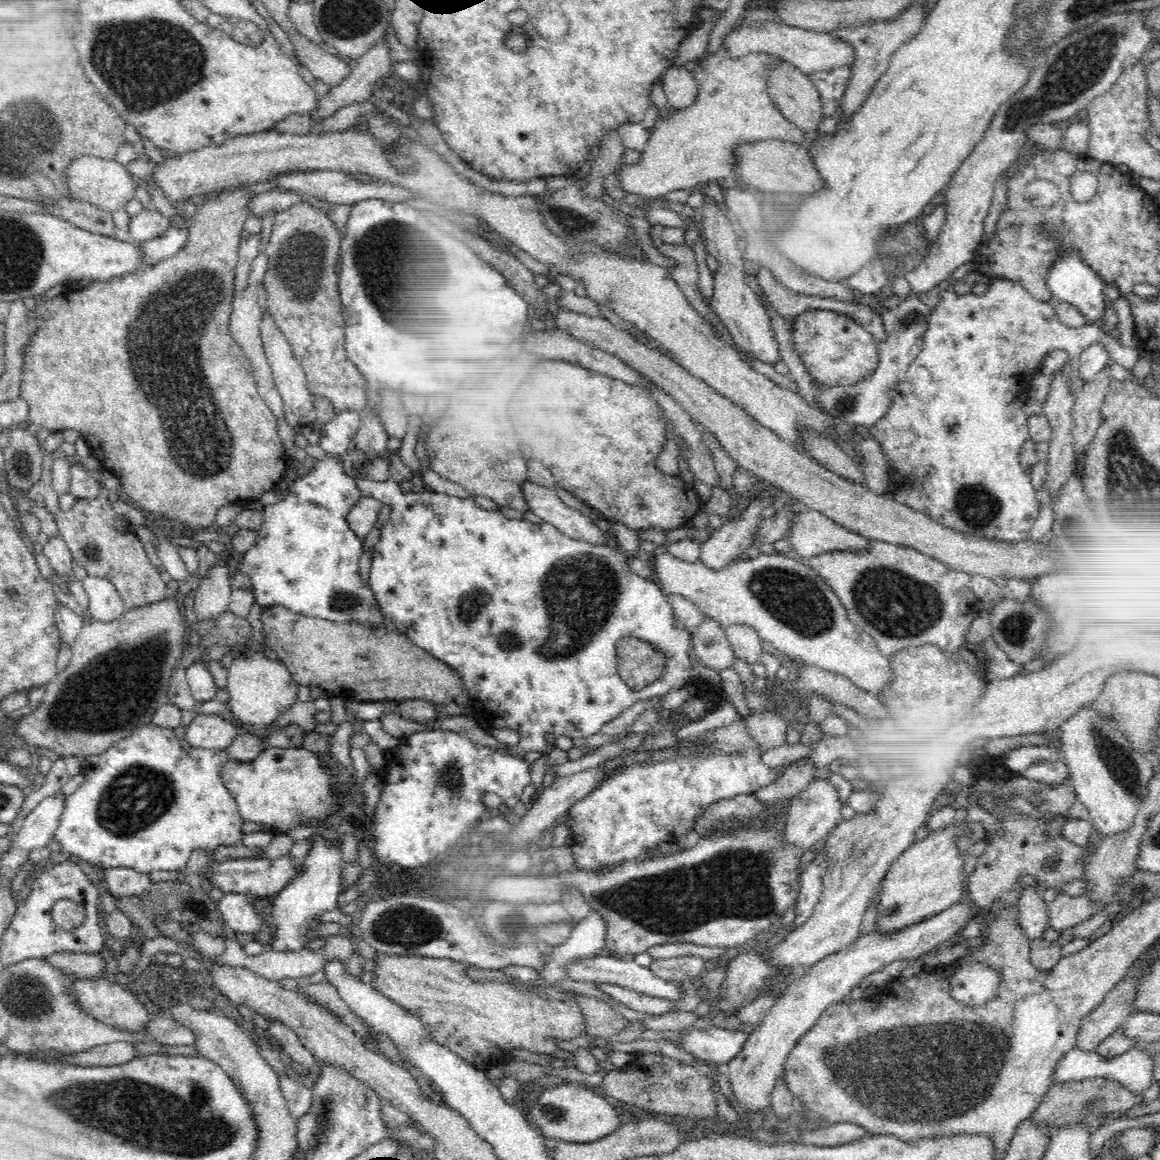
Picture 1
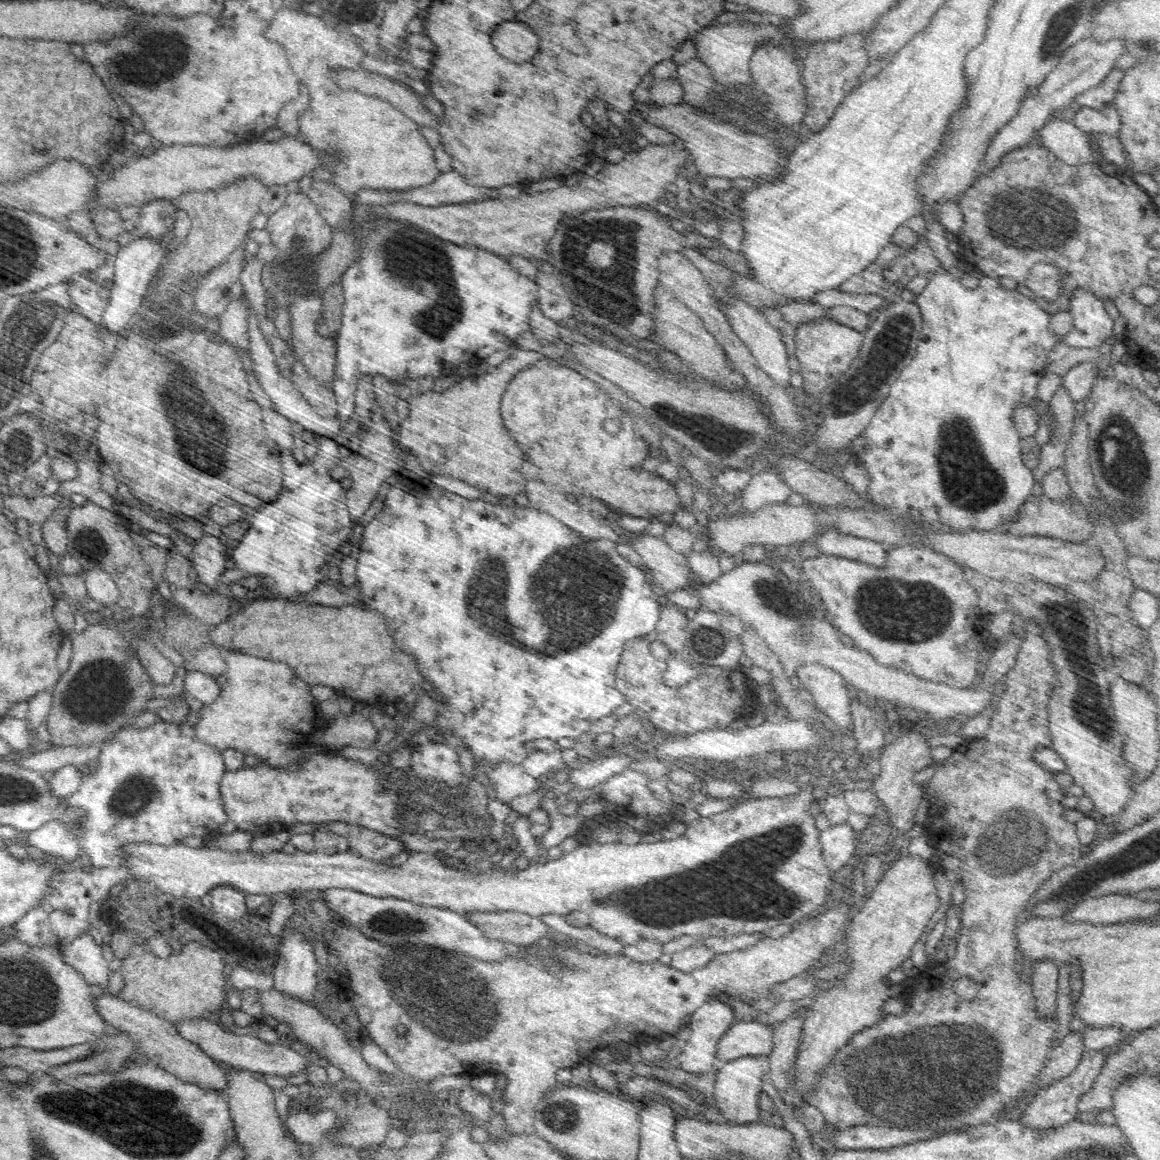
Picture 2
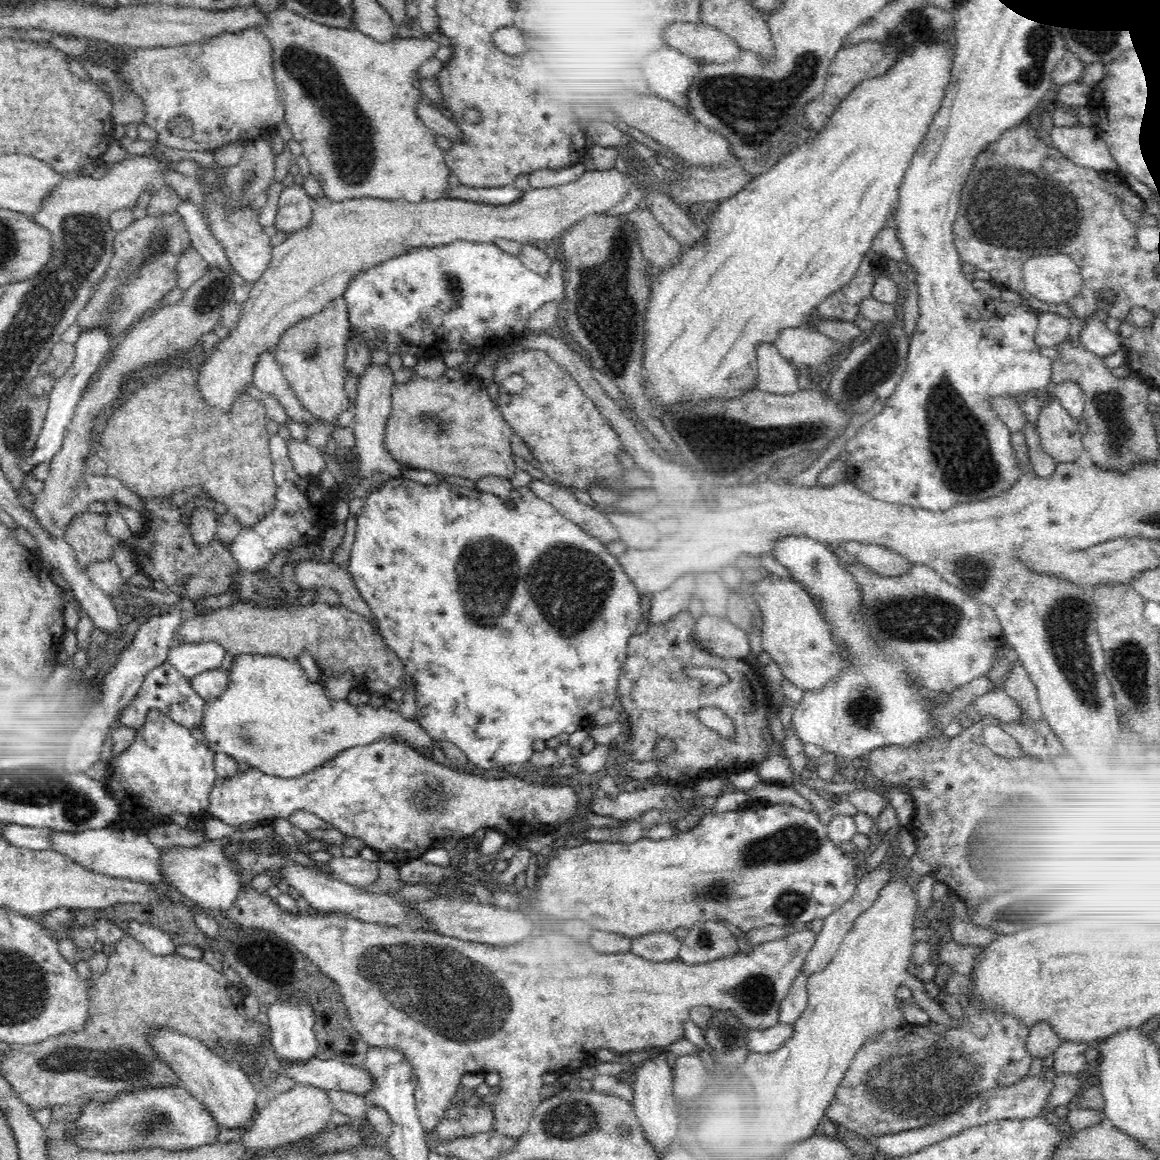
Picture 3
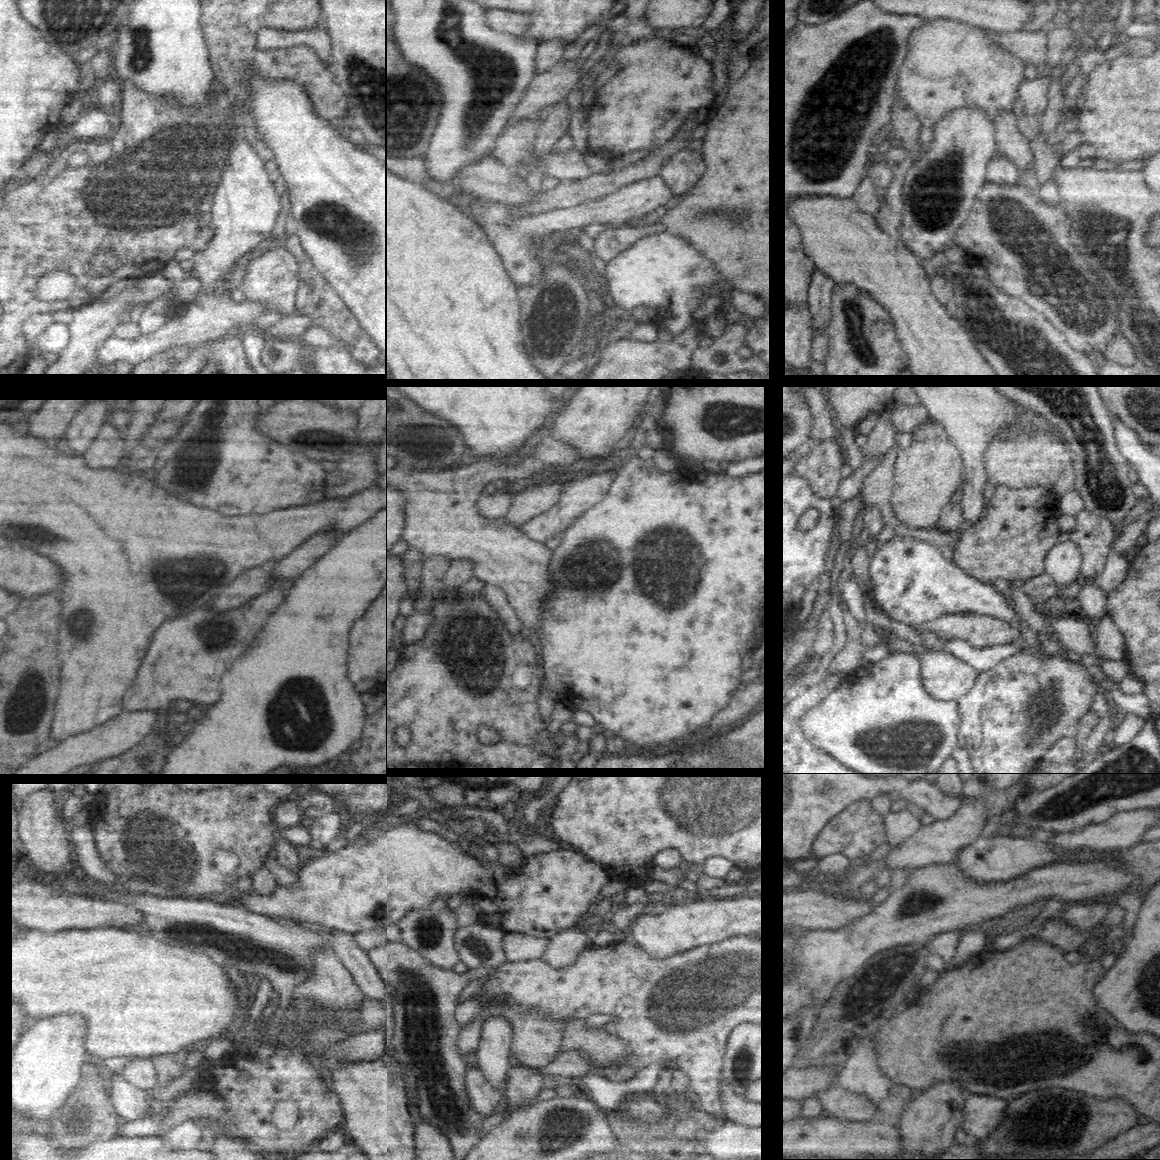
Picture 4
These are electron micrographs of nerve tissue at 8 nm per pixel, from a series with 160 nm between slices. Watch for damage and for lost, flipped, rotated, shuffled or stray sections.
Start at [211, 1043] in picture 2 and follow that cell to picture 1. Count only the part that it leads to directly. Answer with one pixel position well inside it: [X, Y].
[32, 1010]

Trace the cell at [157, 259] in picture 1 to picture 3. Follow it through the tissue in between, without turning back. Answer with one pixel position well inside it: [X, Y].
[93, 345]

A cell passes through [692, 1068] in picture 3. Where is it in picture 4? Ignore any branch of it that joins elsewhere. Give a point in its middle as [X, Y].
[482, 1098]

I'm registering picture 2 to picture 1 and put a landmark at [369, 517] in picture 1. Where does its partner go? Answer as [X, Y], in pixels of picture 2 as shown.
[369, 517]

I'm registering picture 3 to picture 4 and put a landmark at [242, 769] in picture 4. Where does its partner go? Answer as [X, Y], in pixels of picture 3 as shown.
[916, 756]

